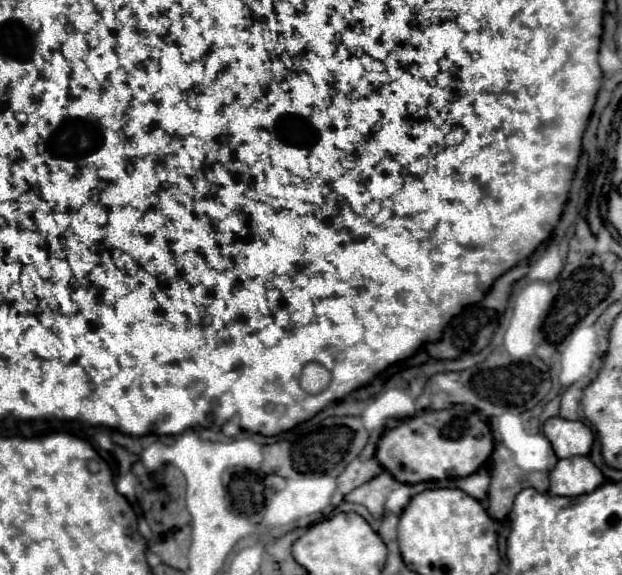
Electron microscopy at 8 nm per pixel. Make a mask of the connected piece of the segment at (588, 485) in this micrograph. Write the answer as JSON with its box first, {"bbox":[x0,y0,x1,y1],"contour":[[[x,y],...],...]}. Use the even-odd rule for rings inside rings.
{"bbox":[549,457,603,497],"contour":[[[571,457],[561,459],[549,473],[551,495],[577,497],[579,493],[595,491],[603,481],[603,473],[593,465],[589,457]]]}

